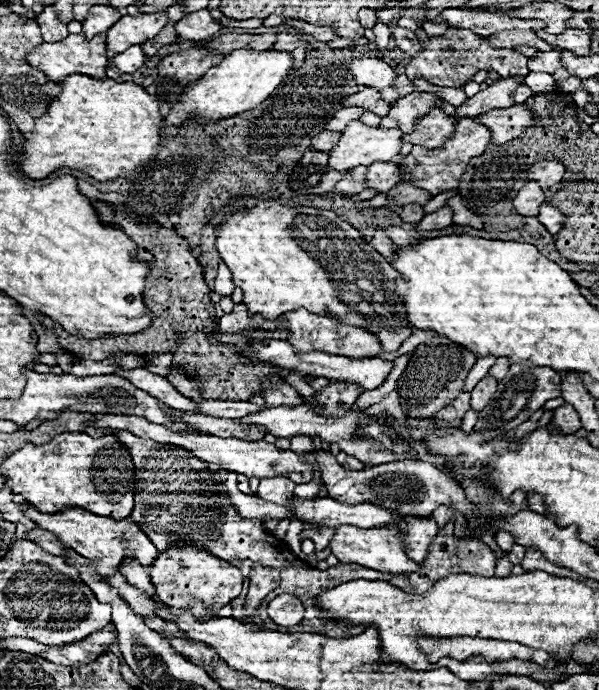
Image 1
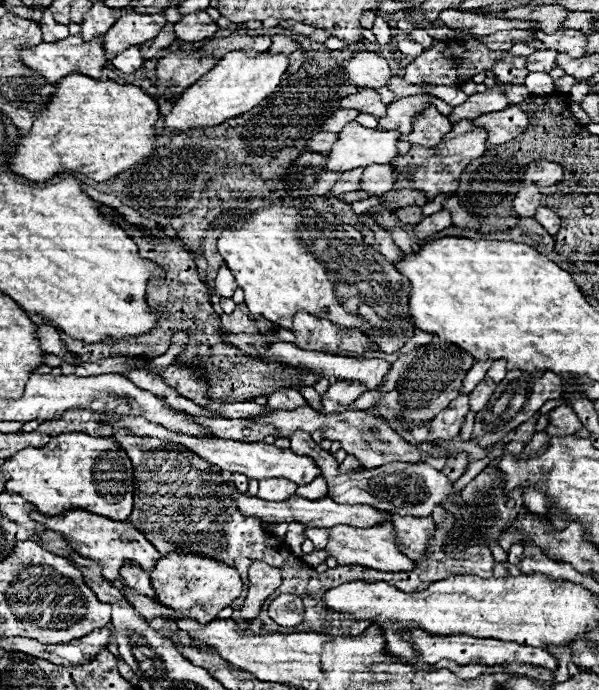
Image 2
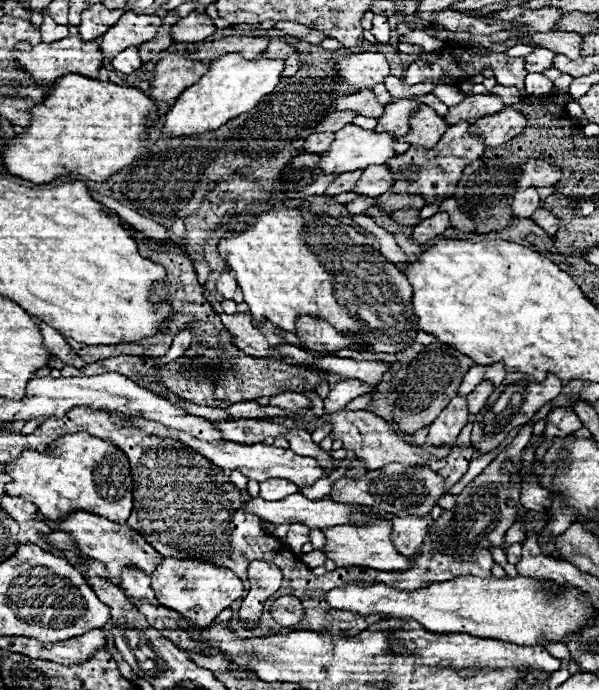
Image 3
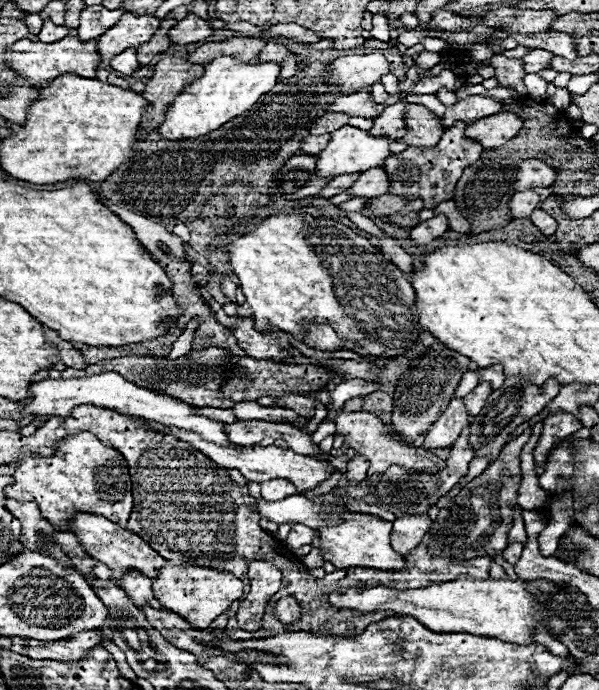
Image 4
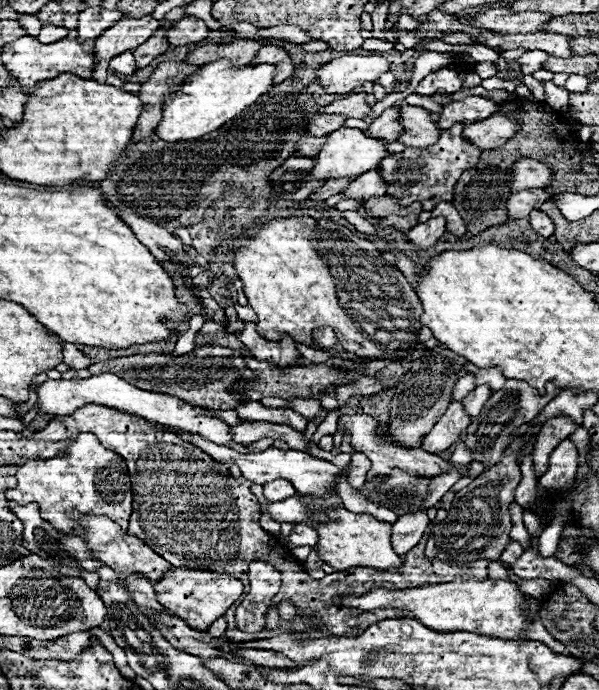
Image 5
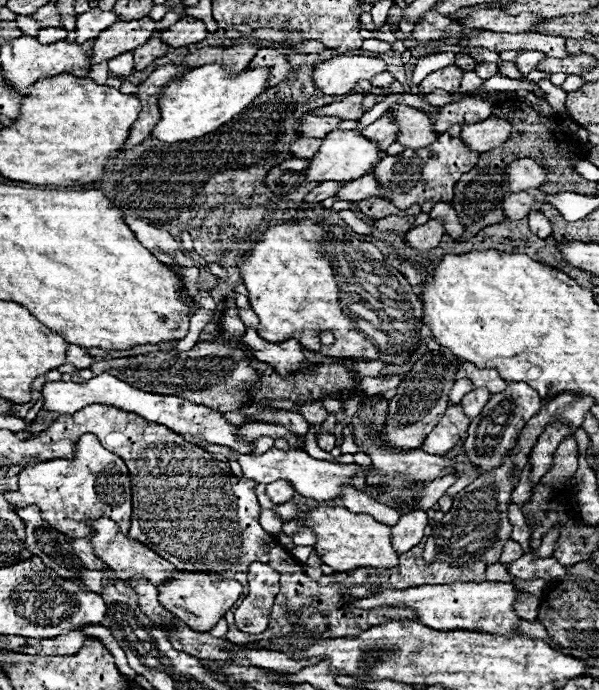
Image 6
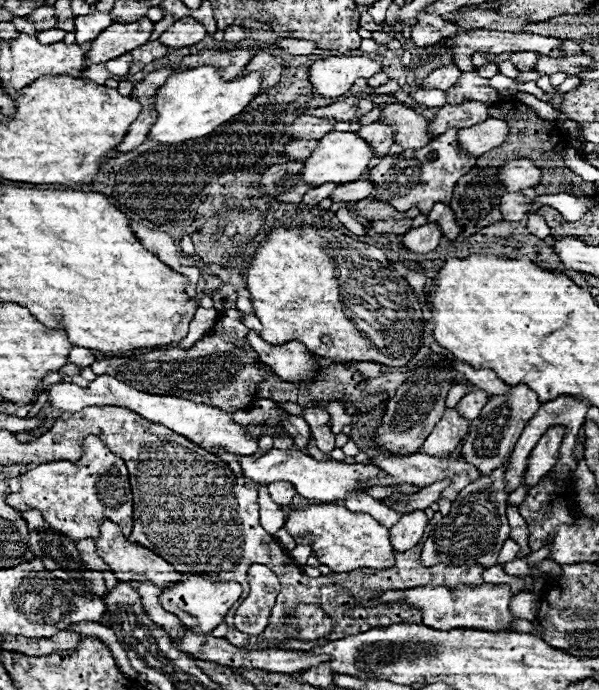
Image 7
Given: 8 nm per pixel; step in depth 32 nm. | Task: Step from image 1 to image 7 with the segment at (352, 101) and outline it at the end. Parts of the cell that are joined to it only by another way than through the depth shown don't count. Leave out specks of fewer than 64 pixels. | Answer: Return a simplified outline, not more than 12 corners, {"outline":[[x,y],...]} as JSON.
{"outline":[[350,96],[304,114],[350,122],[356,116],[358,98]]}

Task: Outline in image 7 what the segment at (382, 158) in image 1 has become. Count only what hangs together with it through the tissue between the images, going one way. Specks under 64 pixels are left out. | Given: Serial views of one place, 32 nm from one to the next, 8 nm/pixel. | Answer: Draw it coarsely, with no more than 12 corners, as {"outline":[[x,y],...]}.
{"outline":[[328,132],[304,160],[312,188],[360,180],[374,160],[354,132]]}

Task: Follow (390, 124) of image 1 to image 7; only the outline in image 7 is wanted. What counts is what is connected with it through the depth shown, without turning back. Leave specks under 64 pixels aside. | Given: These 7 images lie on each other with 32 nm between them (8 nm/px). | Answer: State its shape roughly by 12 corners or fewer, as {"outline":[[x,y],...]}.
{"outline":[[386,124],[362,126],[364,136],[376,148],[376,160],[388,154],[392,128]]}

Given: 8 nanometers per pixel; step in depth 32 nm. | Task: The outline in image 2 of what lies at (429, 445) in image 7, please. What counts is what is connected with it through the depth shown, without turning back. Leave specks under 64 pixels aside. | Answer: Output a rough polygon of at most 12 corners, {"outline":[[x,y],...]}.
{"outline":[[468,394],[454,398],[432,422],[426,442],[456,436],[468,414]]}

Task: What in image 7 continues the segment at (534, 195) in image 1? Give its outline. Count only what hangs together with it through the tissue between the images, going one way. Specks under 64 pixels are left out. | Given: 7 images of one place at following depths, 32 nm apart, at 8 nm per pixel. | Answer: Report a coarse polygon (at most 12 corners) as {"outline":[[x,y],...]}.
{"outline":[[520,192],[500,198],[502,220],[518,222],[530,212]]}

